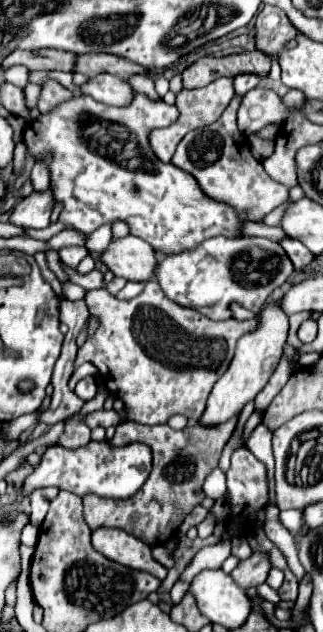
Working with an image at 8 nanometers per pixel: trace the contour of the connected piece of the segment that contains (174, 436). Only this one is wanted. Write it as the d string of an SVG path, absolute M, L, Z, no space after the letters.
M237 418L215 426L193 426L183 430L171 430L167 424L161 426L143 426L135 424L133 420L125 420L117 426L117 432L111 444L131 444L131 442L145 442L153 450L153 470L143 484L143 488L127 498L127 500L107 500L101 496L85 496L85 522L91 530L99 526L113 526L121 528L147 544L165 544L177 532L179 522L183 516L195 506L201 504L205 498L203 480L207 474L219 464L221 452L225 442L231 438L231 432L237 424Z

